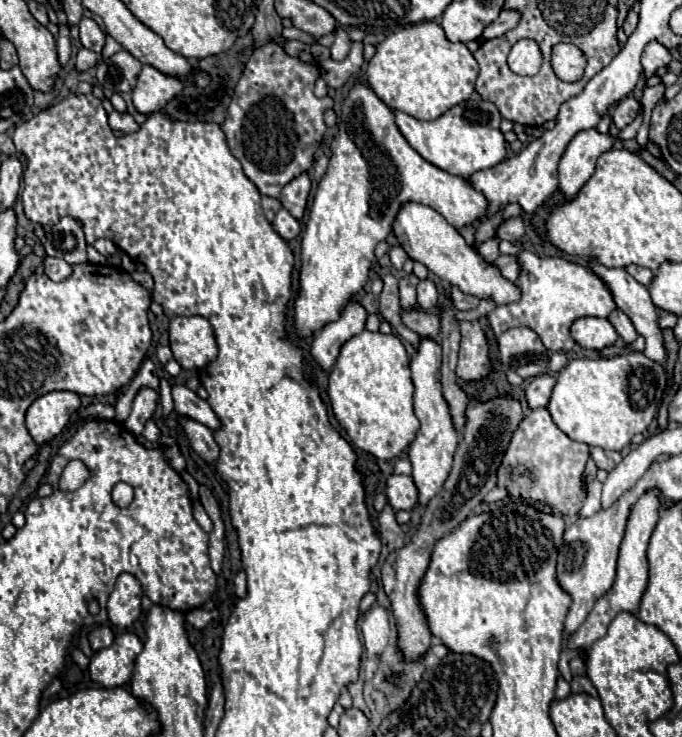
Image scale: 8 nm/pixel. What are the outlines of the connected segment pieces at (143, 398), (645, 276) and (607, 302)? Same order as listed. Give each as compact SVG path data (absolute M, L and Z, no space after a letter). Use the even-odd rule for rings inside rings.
M139 388L137 390L135 400L133 400L133 410L131 410L131 414L129 414L127 422L125 422L125 426L135 436L139 436L143 432L145 422L153 416L157 400L159 400L159 394L155 390L151 390L151 388Z
M629 264L627 268L625 268L639 284L643 284L643 286L649 286L651 284L651 278L653 278L653 272L649 270L649 268L643 268L643 266L635 266L635 264Z
M521 250L517 260L521 266L521 272L519 272L519 278L515 280L515 286L521 290L521 298L511 304L495 306L495 310L487 314L487 322L495 332L495 336L515 326L529 326L539 334L547 350L569 352L575 344L575 340L571 340L571 334L569 334L569 326L573 324L573 320L581 316L607 318L611 310L615 310L611 292L607 290L603 280L595 276L589 268L583 268L581 264L575 264L563 258L537 256L527 250Z

